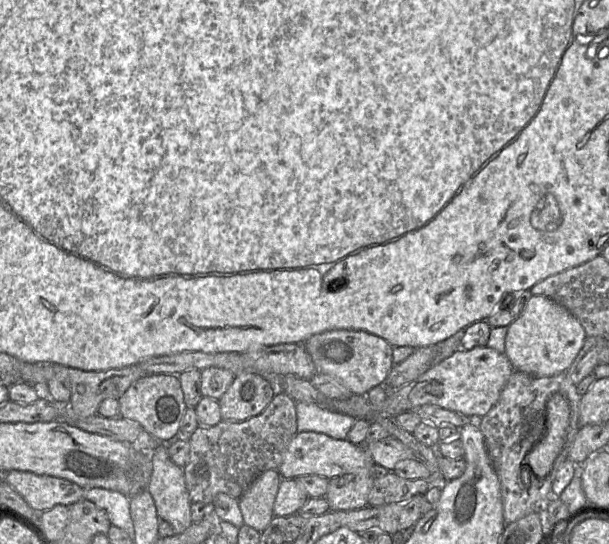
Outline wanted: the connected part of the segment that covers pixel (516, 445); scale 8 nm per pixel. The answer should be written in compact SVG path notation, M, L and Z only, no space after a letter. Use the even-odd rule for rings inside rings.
M514 370L496 404L486 415L477 420L484 435L489 459L500 481L505 525L532 512L540 511L542 506L553 497L552 482L560 466L568 458L569 450L580 429L580 400L581 395L577 391L577 386L569 380L566 371L549 377L534 377ZM554 393L562 394L569 403L569 426L563 450L556 458L550 473L541 479L533 473L528 464L523 463L523 460L546 432L546 405Z

